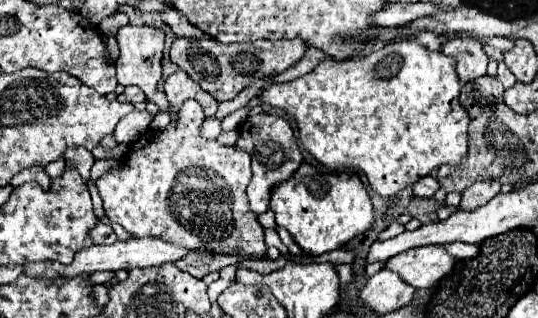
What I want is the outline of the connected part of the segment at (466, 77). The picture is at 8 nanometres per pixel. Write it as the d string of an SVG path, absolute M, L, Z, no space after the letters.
M451 39L443 45L443 53L457 59L457 73L461 81L473 81L487 71L487 53L477 39Z

